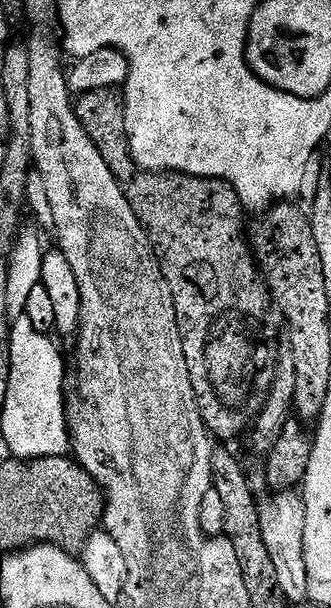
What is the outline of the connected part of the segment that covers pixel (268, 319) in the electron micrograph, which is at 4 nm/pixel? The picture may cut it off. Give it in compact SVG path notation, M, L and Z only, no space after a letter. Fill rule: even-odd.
M108 89L87 92L76 100L75 106L77 108L77 116L83 125L83 129L87 133L87 137L91 137L91 141L95 141L99 153L103 153L103 161L107 161L111 173L115 173L115 177L119 181L119 185L123 189L123 193L127 197L131 209L135 209L135 217L139 217L139 221L145 227L145 232L149 234L153 252L157 254L157 259L161 262L161 271L165 275L165 280L171 289L173 300L175 301L175 313L177 314L179 333L183 341L183 357L187 357L187 373L191 373L191 389L195 389L195 401L199 405L199 413L203 417L205 428L207 428L210 436L212 436L214 440L229 441L225 439L237 439L245 430L248 432L250 428L254 426L254 420L260 414L264 403L268 399L268 393L272 387L273 378L276 375L277 345L279 338L279 331L277 331L279 319L275 314L273 296L270 295L269 287L266 285L265 280L261 278L257 261L253 258L253 248L250 240L247 238L247 223L245 227L247 211L245 207L242 206L239 193L235 191L232 185L225 183L223 180L203 179L199 176L183 174L144 171L141 170L140 167L137 167L129 152L129 138L127 137L127 125L125 124L125 100L116 90ZM228 311L229 323L217 323Z

